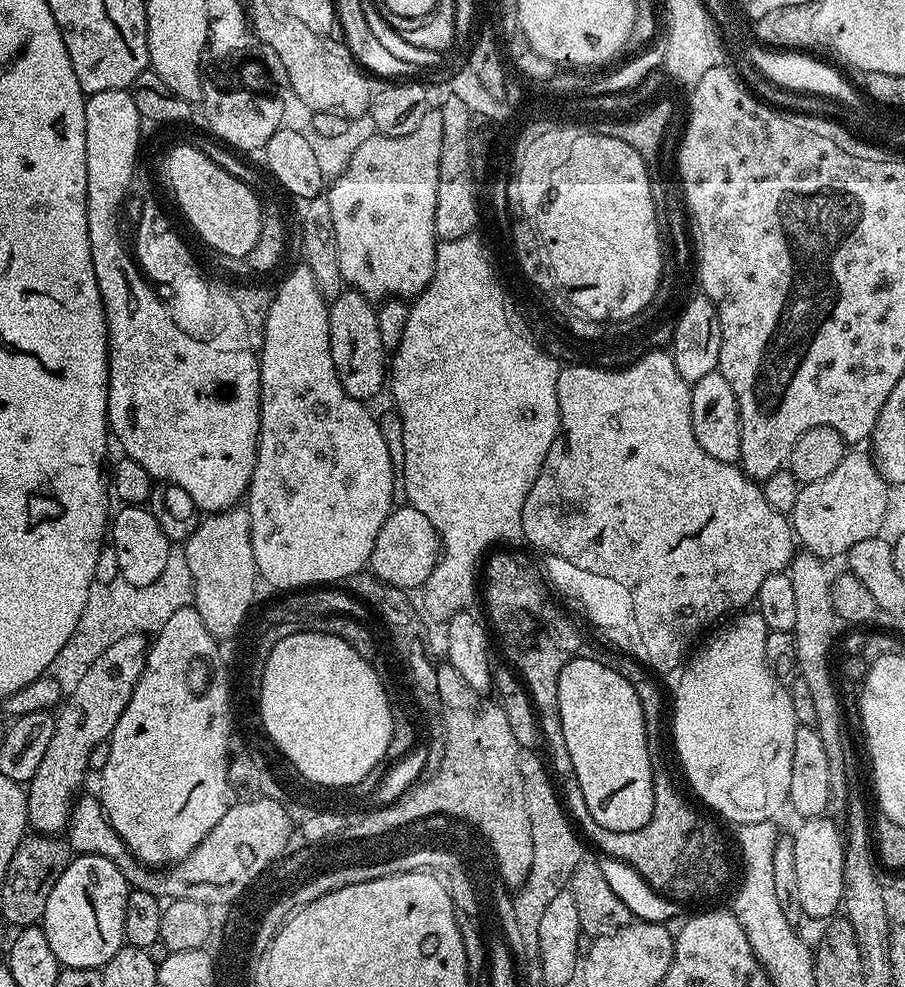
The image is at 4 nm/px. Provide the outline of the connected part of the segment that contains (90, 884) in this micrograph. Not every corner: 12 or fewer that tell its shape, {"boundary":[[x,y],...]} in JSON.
{"boundary":[[110,858],[68,861],[46,898],[63,967],[125,947],[128,880]]}

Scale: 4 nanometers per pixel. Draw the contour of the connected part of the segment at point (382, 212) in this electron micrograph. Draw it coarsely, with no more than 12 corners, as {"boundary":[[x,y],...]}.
{"boundary":[[371,134],[326,195],[345,285],[434,278],[436,156]]}

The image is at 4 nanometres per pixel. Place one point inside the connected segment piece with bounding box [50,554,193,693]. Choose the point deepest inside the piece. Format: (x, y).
(113, 610)

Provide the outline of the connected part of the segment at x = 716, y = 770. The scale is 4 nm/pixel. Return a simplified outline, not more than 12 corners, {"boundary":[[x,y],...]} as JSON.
{"boundary":[[766,622],[679,673],[670,740],[739,826],[788,804],[798,725]]}

